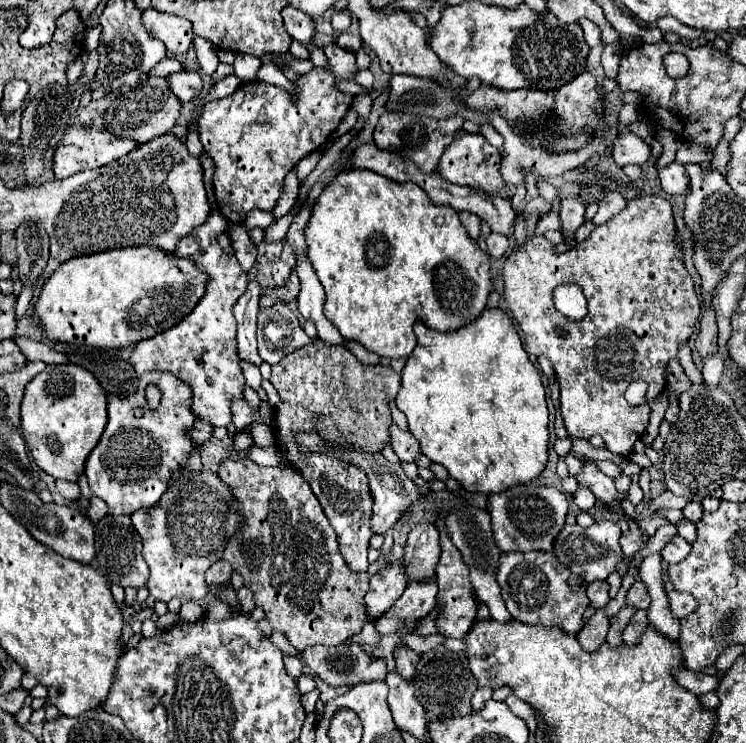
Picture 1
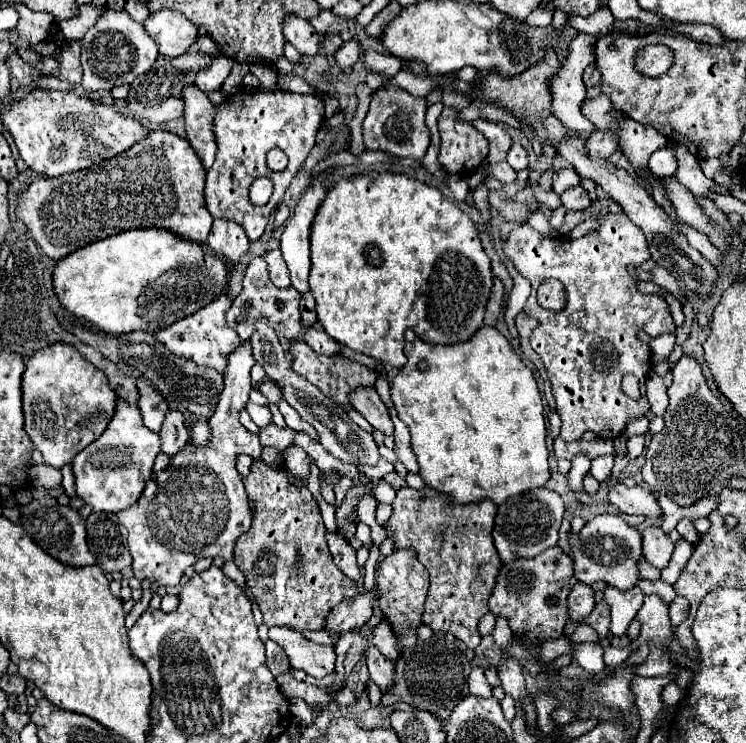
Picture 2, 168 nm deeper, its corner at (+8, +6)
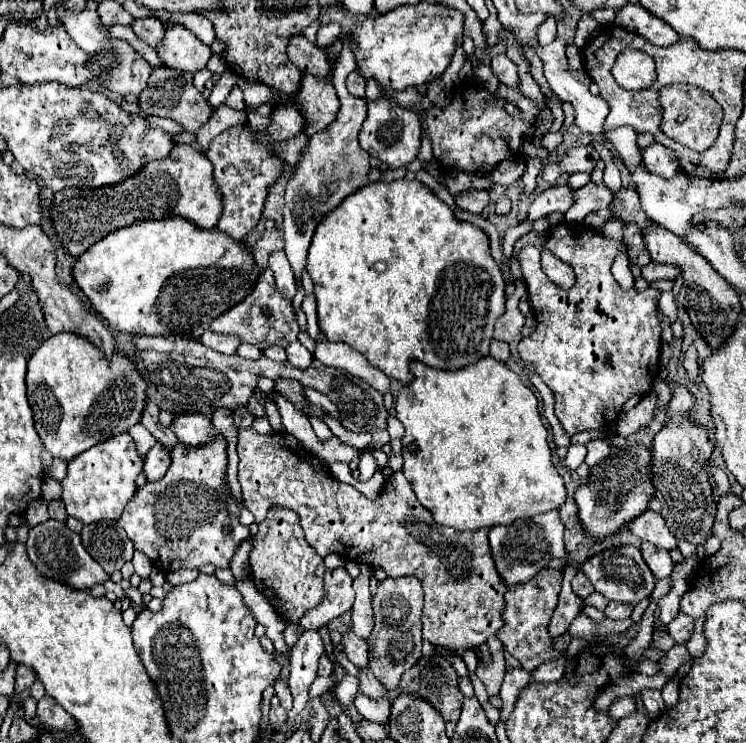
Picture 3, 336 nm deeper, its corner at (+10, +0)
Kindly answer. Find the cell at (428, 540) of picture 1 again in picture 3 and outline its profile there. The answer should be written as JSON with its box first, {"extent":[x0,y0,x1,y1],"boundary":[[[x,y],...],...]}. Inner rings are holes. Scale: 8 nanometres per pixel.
{"extent":[369,576,423,690],"boundary":[[[415,576],[385,578],[379,582],[377,594],[373,596],[373,614],[375,628],[373,638],[369,638],[371,662],[369,668],[385,684],[387,690],[393,690],[401,680],[401,674],[417,662],[421,656],[421,612],[423,612],[423,586]]]}

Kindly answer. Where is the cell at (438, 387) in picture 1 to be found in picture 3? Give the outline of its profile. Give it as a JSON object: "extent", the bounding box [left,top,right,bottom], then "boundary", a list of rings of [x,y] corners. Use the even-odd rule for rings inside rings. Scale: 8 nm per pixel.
{"extent":[395,356,567,530],"boundary":[[[485,356],[485,358],[481,358],[481,362],[475,362],[471,366],[459,368],[459,370],[437,370],[437,368],[427,366],[423,362],[411,362],[409,368],[415,378],[411,384],[407,384],[399,390],[399,396],[395,400],[397,418],[401,420],[401,424],[405,428],[405,436],[401,440],[403,442],[403,460],[405,460],[403,474],[405,474],[405,478],[409,478],[419,502],[433,514],[435,522],[451,526],[455,530],[479,530],[483,526],[491,528],[497,524],[509,524],[517,518],[529,518],[533,514],[541,514],[545,510],[559,508],[565,502],[567,492],[563,486],[563,478],[559,476],[559,472],[551,464],[551,450],[547,446],[547,428],[543,426],[543,422],[539,418],[537,398],[531,392],[531,388],[523,384],[523,380],[517,372],[513,372],[511,368],[507,368],[505,362],[495,360],[493,356]]]}

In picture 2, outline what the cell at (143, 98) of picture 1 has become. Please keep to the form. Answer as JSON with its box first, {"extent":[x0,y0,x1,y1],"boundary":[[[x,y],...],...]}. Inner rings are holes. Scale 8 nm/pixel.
{"extent":[127,52,211,124],"boundary":[[[191,52],[177,58],[171,56],[159,56],[155,64],[145,72],[143,76],[135,78],[135,82],[129,86],[129,98],[127,108],[137,120],[149,120],[155,124],[165,124],[169,120],[177,120],[183,116],[183,88],[187,84],[195,84],[195,74],[199,68],[205,68],[211,64],[211,58],[207,54]]]}

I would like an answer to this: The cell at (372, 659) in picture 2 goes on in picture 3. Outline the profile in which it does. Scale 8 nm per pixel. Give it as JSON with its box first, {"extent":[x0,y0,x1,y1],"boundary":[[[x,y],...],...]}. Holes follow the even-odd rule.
{"extent":[341,634,369,668],"boundary":[[[343,634],[341,638],[347,658],[357,666],[357,668],[369,668],[369,646],[363,638],[357,638],[355,634]]]}

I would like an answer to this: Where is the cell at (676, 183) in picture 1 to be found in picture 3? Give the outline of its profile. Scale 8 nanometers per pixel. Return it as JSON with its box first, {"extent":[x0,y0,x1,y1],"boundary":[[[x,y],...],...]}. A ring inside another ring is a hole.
{"extent":[643,144,681,178],"boundary":[[[651,144],[643,150],[643,164],[649,172],[663,176],[663,178],[675,178],[681,172],[681,166],[677,162],[677,156],[671,148],[665,148],[663,144]]]}

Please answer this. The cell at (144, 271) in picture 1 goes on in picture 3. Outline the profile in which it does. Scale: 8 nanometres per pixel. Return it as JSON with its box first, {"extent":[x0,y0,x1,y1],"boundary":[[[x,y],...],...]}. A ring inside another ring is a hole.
{"extent":[73,218,259,336],"boundary":[[[169,218],[169,222],[139,222],[137,226],[129,226],[129,230],[117,230],[117,234],[109,234],[109,238],[93,244],[75,264],[73,264],[73,280],[75,284],[81,288],[81,292],[87,296],[87,300],[91,302],[93,310],[109,324],[111,330],[115,332],[123,332],[123,334],[145,334],[145,336],[181,336],[189,330],[199,328],[205,322],[211,322],[213,318],[217,318],[219,314],[223,314],[225,310],[229,310],[231,306],[235,306],[237,302],[241,302],[255,286],[259,276],[259,268],[253,262],[251,252],[245,250],[245,246],[237,246],[235,242],[231,242],[231,238],[227,234],[221,234],[221,230],[197,230],[197,226],[189,226],[189,222],[185,222],[183,218]]]}

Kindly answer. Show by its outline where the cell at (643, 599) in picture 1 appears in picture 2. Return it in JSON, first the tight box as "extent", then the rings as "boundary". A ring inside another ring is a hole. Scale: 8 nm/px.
{"extent":[605,586,645,636],"boundary":[[[637,586],[627,592],[621,592],[617,588],[605,590],[605,602],[611,608],[611,634],[613,636],[623,636],[627,632],[627,626],[635,618],[637,610],[643,606],[643,598],[645,594]]]}

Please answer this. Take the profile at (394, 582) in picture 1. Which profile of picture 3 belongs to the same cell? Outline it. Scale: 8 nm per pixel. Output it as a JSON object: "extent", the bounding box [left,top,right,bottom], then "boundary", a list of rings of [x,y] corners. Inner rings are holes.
{"extent":[289,630,325,715],"boundary":[[[305,630],[299,642],[291,648],[291,678],[289,689],[293,697],[293,708],[298,715],[305,708],[309,686],[317,678],[317,662],[325,654],[325,642],[319,630]]]}

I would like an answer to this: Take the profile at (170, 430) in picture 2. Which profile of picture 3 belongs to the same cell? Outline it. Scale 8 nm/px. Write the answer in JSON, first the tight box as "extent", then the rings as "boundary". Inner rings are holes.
{"extent":[143,442,171,480],"boundary":[[[157,442],[145,456],[143,472],[147,474],[147,480],[161,480],[171,464],[171,450]]]}

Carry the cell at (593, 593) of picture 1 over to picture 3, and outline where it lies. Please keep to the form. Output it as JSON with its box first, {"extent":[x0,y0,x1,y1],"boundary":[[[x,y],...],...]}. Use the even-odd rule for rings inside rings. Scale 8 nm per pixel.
{"extent":[549,563,585,638],"boundary":[[[573,563],[563,569],[563,588],[559,594],[559,604],[553,612],[553,618],[549,622],[549,632],[553,634],[553,638],[561,636],[563,632],[567,632],[569,624],[583,612],[585,604],[583,598],[579,598],[573,590],[571,590],[571,582],[576,575],[577,570]]]}

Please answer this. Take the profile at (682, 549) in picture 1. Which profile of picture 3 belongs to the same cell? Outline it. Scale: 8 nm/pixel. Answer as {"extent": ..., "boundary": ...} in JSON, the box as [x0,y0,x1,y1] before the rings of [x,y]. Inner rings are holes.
{"extent":[641,542,673,578],"boundary":[[[643,542],[641,544],[641,554],[647,562],[647,566],[651,568],[651,572],[655,574],[655,578],[667,578],[671,576],[673,570],[673,562],[667,550],[661,550],[657,546],[653,546],[651,542]]]}

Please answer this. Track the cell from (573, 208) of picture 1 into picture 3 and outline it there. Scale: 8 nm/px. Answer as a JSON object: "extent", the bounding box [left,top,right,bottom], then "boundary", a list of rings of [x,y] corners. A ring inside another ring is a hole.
{"extent":[565,182,613,224],"boundary":[[[589,182],[587,186],[573,190],[573,204],[565,212],[565,220],[567,220],[567,224],[581,224],[589,212],[607,208],[611,204],[611,200],[613,200],[611,190],[607,190],[605,184]]]}

